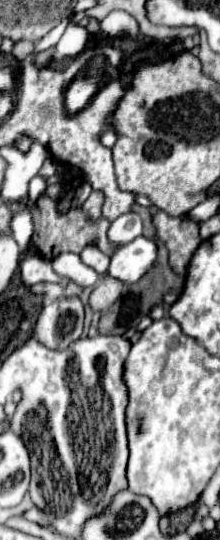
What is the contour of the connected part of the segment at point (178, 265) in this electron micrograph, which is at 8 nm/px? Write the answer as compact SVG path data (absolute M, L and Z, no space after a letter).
M158 211L154 215L154 225L158 239L164 241L170 253L172 269L186 275L186 263L190 261L190 255L196 251L198 243L202 243L198 223L194 223L190 217L168 217L164 211Z

